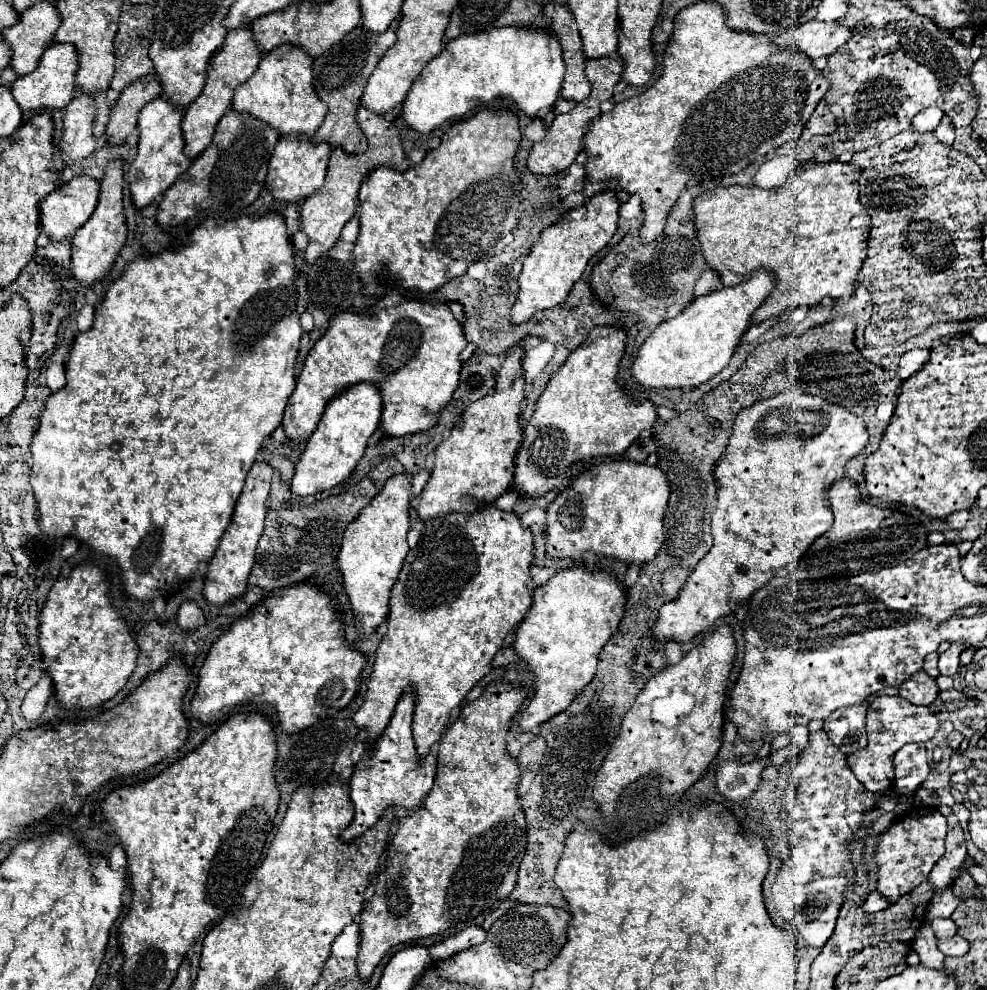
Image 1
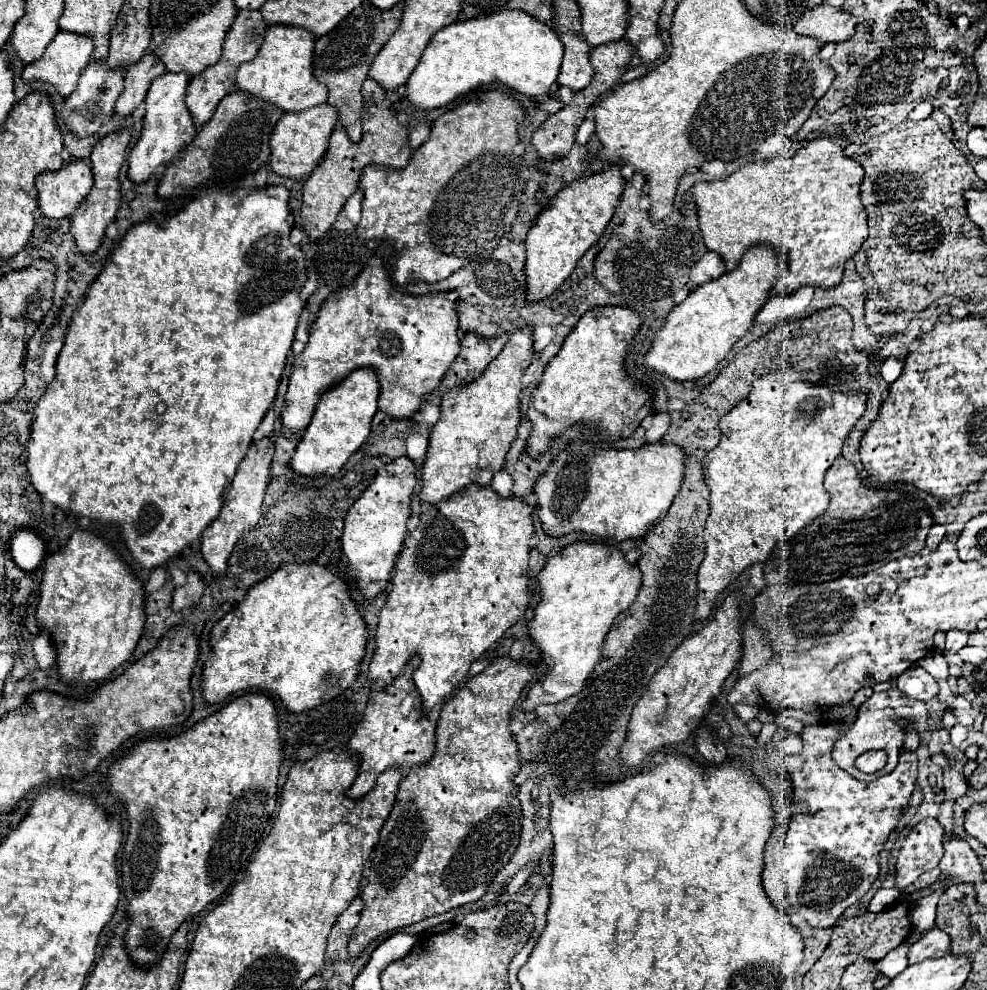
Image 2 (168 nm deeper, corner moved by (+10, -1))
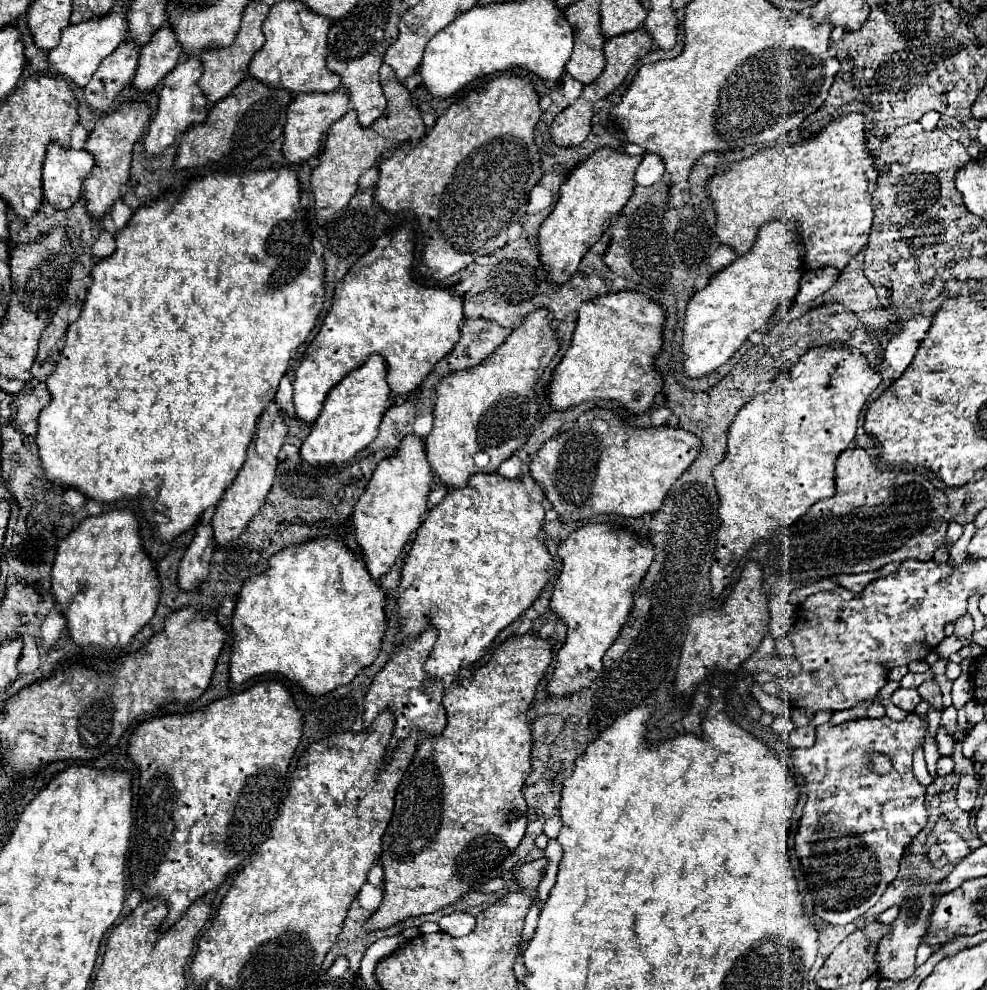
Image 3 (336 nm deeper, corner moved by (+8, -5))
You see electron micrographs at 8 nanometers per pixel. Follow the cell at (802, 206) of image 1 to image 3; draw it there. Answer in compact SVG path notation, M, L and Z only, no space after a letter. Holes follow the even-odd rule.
M842 115L806 143L792 143L782 149L762 149L748 159L734 161L708 181L708 195L718 213L718 241L744 255L752 247L752 237L756 237L760 225L770 219L794 219L804 239L806 267L832 265L844 269L868 243L874 217L870 191L878 171L866 147L864 115Z

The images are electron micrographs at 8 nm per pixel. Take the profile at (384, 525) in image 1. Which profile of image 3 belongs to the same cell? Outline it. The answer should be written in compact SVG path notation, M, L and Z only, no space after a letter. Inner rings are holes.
M414 433L402 439L398 451L392 457L382 459L376 465L372 479L352 513L356 539L364 551L366 567L374 579L380 579L384 573L390 571L390 567L402 553L410 533L414 533L420 527L422 517L428 511L426 503L432 481L434 475L426 461L424 441Z

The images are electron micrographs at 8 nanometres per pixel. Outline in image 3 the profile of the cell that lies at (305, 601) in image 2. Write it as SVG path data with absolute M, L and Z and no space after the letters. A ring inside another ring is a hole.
M336 537L288 545L272 555L268 565L270 567L264 575L256 575L244 583L232 615L232 629L236 635L230 655L232 687L264 673L280 673L298 683L312 697L320 697L340 685L348 685L358 671L368 667L380 653L382 635L386 631L384 589L368 575L364 559Z

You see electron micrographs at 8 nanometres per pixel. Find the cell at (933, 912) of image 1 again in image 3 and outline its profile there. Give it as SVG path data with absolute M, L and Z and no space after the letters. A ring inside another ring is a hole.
M954 831L942 833L942 835L938 837L938 845L940 845L940 849L946 853L946 857L948 857L950 863L956 863L956 861L964 859L966 855L970 855L968 843L966 843L958 833L954 833Z

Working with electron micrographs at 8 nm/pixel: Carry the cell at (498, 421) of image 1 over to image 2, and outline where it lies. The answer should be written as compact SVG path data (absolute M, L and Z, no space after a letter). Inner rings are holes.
M520 329L510 335L502 355L486 367L478 381L456 391L446 391L442 397L442 415L430 435L428 455L422 469L422 489L418 493L422 503L440 503L452 493L470 483L488 487L496 471L502 469L510 443L516 439L520 425L520 399L522 375L532 363L532 329Z

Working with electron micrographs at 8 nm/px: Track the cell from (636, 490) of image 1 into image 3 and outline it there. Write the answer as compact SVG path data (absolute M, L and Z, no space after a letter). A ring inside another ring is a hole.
M594 407L576 419L574 429L564 431L548 439L530 461L530 473L540 487L544 487L546 499L558 511L560 521L582 521L600 513L614 513L622 517L642 517L656 513L676 479L692 465L700 451L700 439L672 425L660 427L630 427L612 409Z

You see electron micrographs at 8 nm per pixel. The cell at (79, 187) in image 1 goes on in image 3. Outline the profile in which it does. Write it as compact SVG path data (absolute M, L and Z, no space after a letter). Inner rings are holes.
M56 141L48 145L42 173L42 189L56 209L68 209L82 195L82 183L92 171L94 159L88 151L60 147Z

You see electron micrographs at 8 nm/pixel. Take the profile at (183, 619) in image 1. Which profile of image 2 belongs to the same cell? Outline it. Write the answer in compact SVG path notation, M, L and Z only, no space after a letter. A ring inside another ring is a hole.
M190 571L186 585L174 589L174 599L172 599L172 611L182 611L182 609L192 609L194 605L200 603L200 597L204 593L204 583L200 581L200 575Z

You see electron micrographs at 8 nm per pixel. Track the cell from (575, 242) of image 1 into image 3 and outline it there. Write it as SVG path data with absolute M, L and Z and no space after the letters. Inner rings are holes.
M602 147L572 169L560 187L560 197L552 213L542 221L538 233L542 263L550 269L548 279L554 283L564 283L572 277L584 253L602 237L602 233L610 227L610 221L628 203L636 185L634 173L640 161L642 155L630 157L614 147Z

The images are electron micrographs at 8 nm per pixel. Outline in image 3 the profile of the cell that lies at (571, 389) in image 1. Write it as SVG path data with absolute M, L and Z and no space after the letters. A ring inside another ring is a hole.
M620 291L584 301L578 313L572 345L552 373L550 405L564 411L582 401L612 399L636 415L652 407L654 395L662 391L662 377L654 359L662 351L666 311L660 303L640 291Z

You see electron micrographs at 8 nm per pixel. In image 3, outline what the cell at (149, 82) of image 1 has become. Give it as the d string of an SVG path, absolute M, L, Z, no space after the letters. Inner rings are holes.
M170 25L160 27L148 45L142 47L134 87L140 91L152 91L180 61L182 47Z

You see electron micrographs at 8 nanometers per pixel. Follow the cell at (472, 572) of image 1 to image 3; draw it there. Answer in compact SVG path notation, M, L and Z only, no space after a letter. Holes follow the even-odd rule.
M476 473L464 489L450 491L438 505L426 511L402 567L400 597L396 603L402 641L406 645L410 645L426 625L438 629L438 639L424 665L428 675L440 679L444 675L456 675L460 667L468 667L482 659L492 647L494 637L538 599L544 585L556 573L556 559L538 537L544 521L542 501L544 489L538 483L526 487L524 479L506 479L500 473Z

